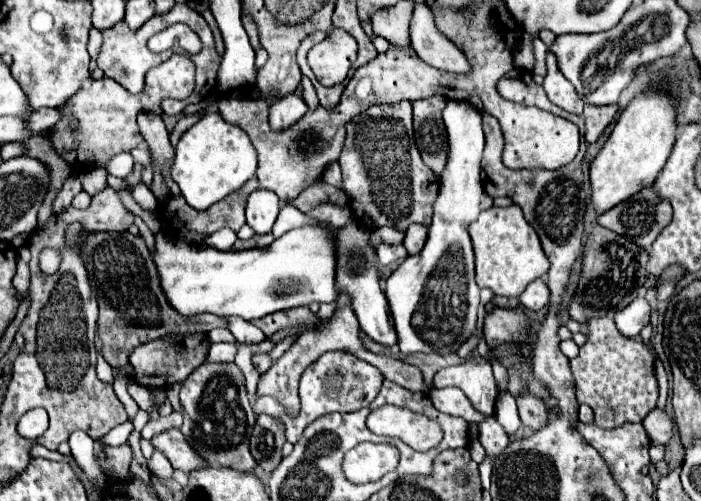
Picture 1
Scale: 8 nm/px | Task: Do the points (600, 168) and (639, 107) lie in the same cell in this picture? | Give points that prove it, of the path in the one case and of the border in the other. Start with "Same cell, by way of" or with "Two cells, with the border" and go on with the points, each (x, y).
Same cell, by way of (613, 159)

